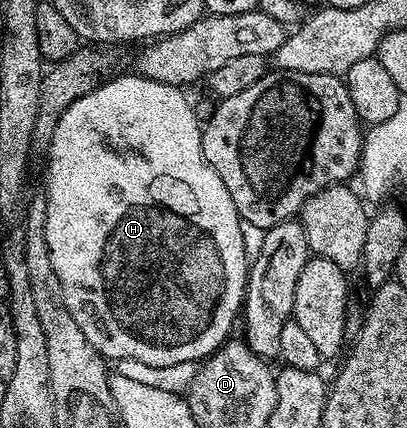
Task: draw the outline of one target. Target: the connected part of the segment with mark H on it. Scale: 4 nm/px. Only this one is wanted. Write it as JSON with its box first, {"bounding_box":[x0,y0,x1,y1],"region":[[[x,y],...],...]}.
{"bounding_box":[44,75,248,367],"region":[[[115,75],[99,83],[88,94],[76,98],[64,110],[56,122],[56,134],[52,134],[50,151],[46,164],[46,221],[44,238],[48,242],[48,254],[52,254],[52,270],[60,278],[60,290],[68,314],[76,318],[76,326],[84,330],[84,338],[96,346],[96,350],[107,361],[117,362],[122,359],[136,359],[152,367],[173,366],[176,363],[201,362],[211,356],[226,343],[231,335],[230,327],[234,319],[239,319],[242,301],[246,298],[246,277],[248,275],[248,256],[246,260],[246,240],[242,237],[244,221],[239,216],[232,202],[232,194],[220,182],[220,174],[204,158],[202,149],[202,129],[195,109],[186,101],[181,87],[173,84],[161,84],[147,76]]]}

